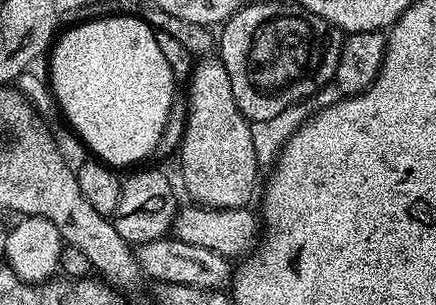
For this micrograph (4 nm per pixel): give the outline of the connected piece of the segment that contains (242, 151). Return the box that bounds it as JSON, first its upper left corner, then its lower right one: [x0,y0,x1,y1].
[180,58,256,208]

